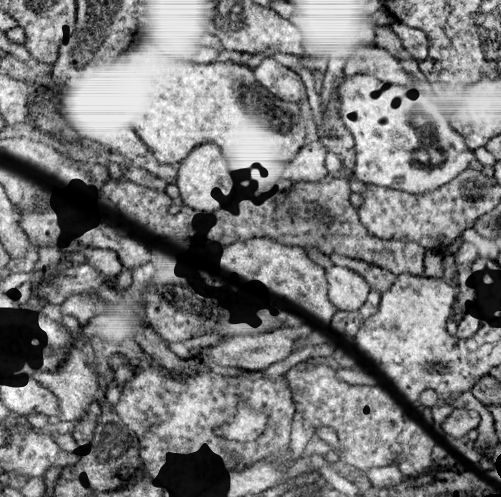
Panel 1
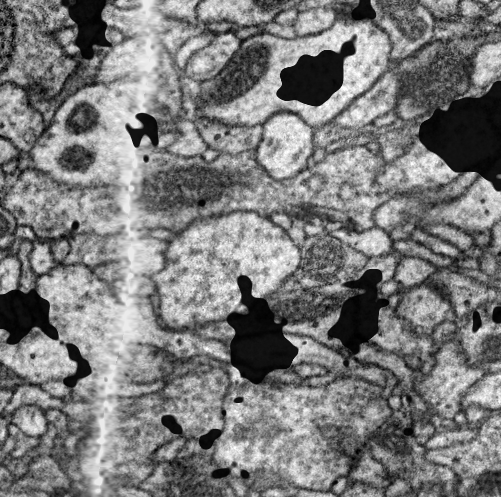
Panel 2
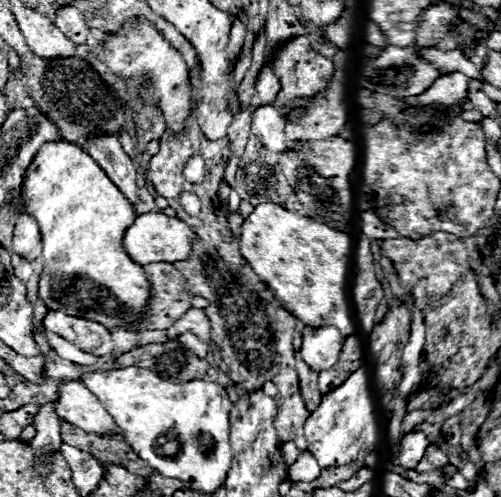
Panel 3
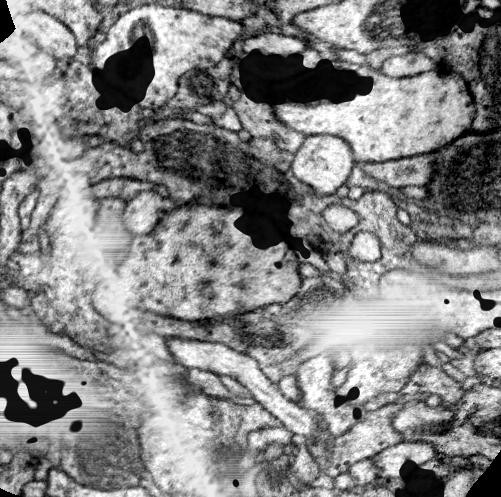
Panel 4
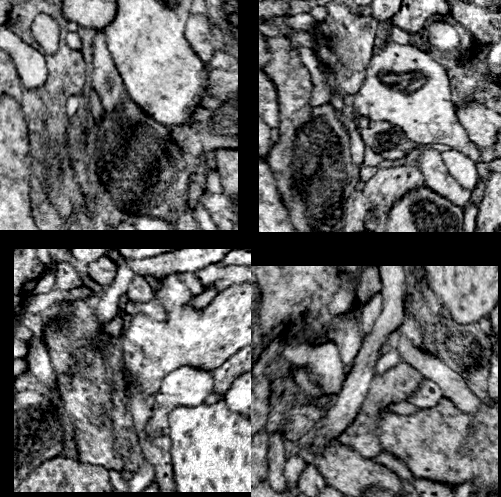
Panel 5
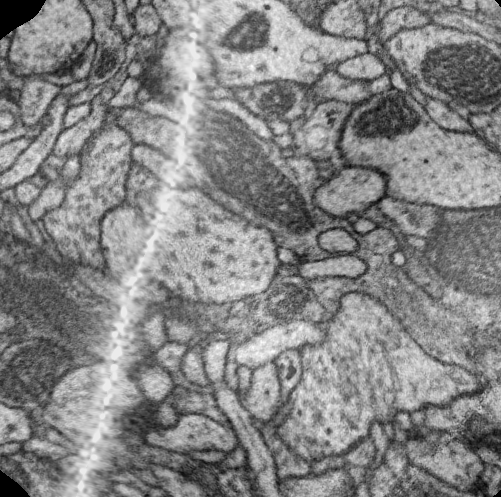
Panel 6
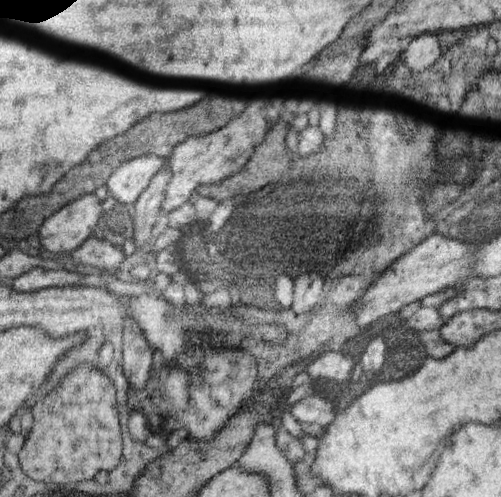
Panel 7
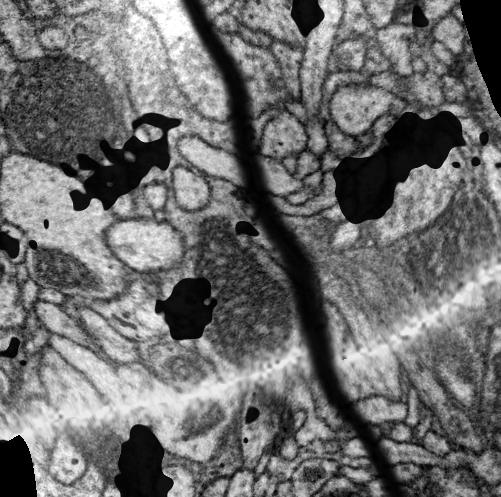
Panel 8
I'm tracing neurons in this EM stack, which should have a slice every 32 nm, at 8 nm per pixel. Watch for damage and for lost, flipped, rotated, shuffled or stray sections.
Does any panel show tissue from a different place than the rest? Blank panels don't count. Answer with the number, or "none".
7

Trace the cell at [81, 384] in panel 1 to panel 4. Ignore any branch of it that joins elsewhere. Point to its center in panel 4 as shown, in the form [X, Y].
[366, 439]

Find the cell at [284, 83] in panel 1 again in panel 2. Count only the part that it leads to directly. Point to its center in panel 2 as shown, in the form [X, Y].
[207, 64]

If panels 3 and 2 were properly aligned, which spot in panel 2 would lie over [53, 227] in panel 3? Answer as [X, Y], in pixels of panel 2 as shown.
[316, 45]

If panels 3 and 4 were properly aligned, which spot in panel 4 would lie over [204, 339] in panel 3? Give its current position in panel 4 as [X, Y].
[208, 116]

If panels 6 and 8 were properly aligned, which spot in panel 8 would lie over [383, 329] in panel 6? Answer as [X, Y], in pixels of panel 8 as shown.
[193, 71]

